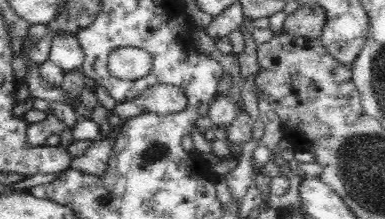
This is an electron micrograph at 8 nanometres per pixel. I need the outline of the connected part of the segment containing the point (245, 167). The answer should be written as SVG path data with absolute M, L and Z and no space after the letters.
M251 140L247 143L243 143L242 156L235 169L225 173L227 178L227 186L229 186L229 192L235 202L239 202L240 199L247 193L249 185L253 182L253 160L254 151L257 147L257 141Z

